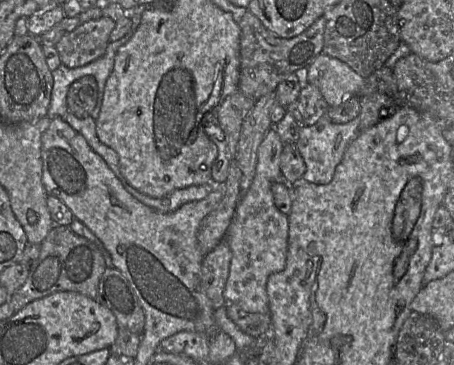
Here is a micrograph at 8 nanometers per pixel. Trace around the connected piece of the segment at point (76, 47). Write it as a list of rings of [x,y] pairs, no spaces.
[[[106,16],[80,24],[54,45],[61,63],[68,68],[77,68],[102,57],[115,26],[116,22]]]

